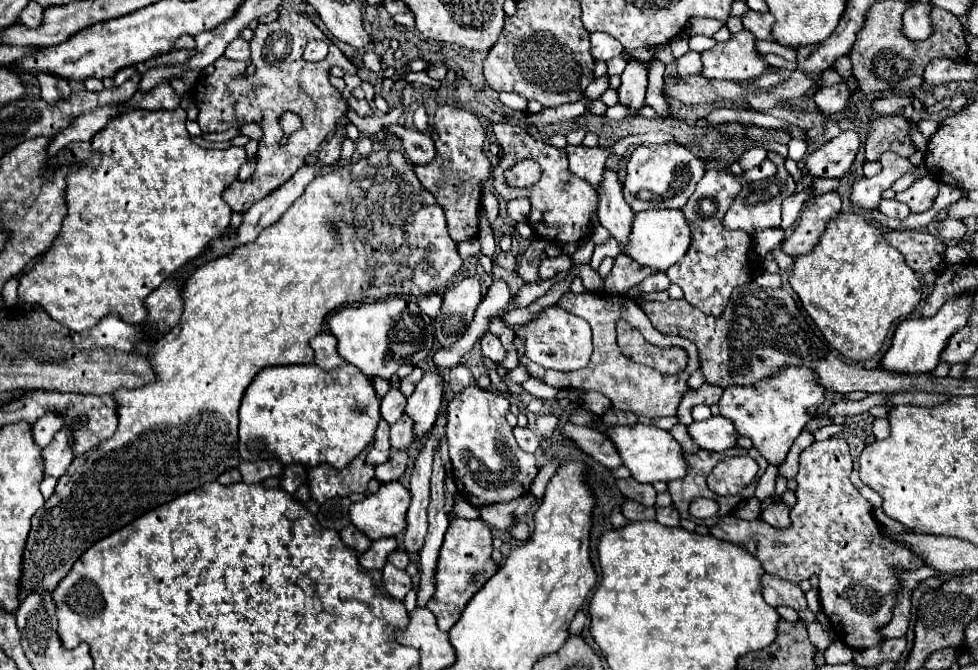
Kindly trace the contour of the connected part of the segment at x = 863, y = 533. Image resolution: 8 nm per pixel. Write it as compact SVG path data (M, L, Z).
M832 437L826 441L816 441L814 445L810 445L800 453L800 471L796 475L798 501L790 513L792 527L784 531L774 531L762 521L744 521L740 517L726 515L714 527L710 527L710 533L716 539L722 541L726 539L730 543L740 545L744 551L748 551L762 563L766 573L772 573L780 579L796 583L816 573L820 579L822 609L826 617L832 619L830 625L836 631L836 637L852 649L868 649L884 641L880 637L880 627L884 627L892 619L892 603L896 603L896 593L900 587L895 570L913 571L922 567L924 563L908 547L884 539L884 535L880 535L880 525L872 517L872 507L850 483L850 473L852 473L852 455L844 439Z

